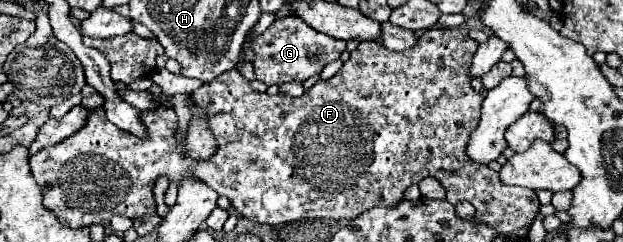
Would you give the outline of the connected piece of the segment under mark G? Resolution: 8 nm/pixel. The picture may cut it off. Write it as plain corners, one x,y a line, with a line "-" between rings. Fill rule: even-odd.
283,16
275,20
261,36
257,36
249,46
245,46
245,60
253,62
255,78
271,84
283,84
291,80
307,80
323,70
325,64
337,60
345,50
345,40
335,40
327,34
315,32
299,16

